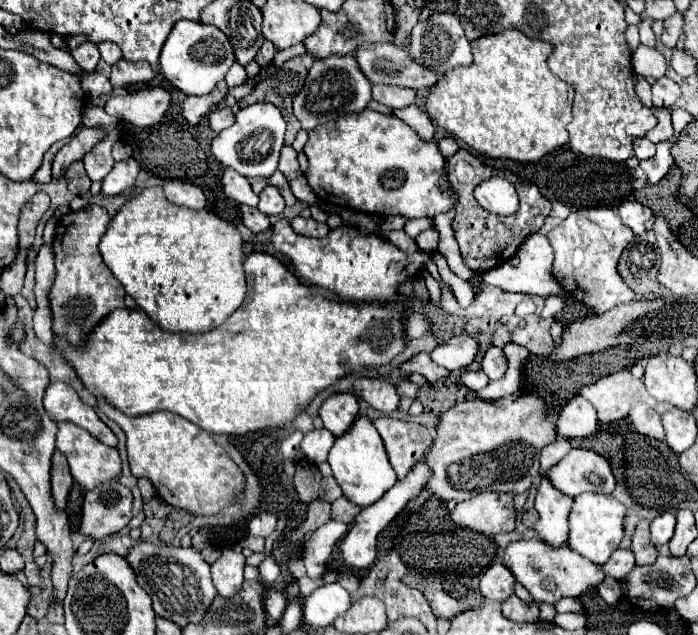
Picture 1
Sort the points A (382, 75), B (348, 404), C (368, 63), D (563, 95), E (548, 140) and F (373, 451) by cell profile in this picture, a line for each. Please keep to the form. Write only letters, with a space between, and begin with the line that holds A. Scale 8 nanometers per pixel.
A C
B
D E
F

